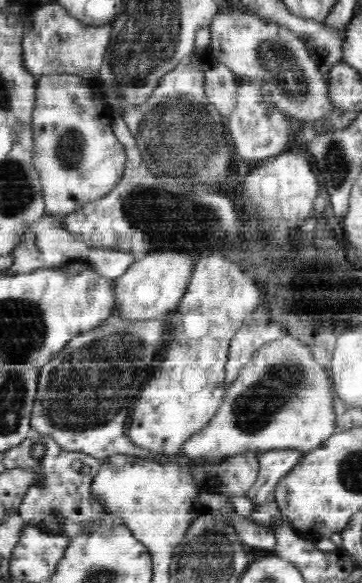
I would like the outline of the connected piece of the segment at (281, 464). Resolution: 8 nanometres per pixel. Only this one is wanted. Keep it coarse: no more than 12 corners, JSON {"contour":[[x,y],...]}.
{"contour":[[296,449],[256,455],[257,482],[246,492],[256,507],[275,503],[276,486],[300,463]]}

